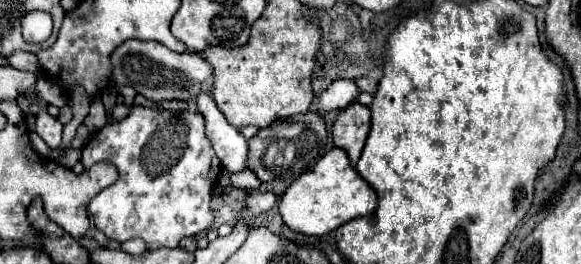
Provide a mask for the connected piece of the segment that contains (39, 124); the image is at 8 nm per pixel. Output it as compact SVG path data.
M42 111L36 115L36 133L52 147L58 149L62 143L62 123L50 113Z

